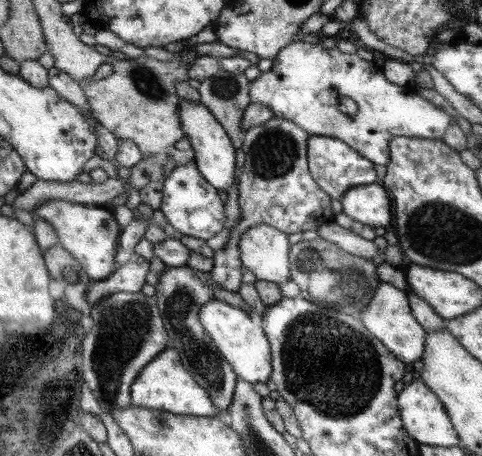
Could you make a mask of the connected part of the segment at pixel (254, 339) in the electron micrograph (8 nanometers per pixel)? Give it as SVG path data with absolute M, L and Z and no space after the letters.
M217 299L208 301L206 306L202 306L199 316L203 328L214 340L226 361L233 367L238 378L251 384L270 381L271 345L264 333L263 326L254 325L250 320L250 315L242 309L232 307Z

